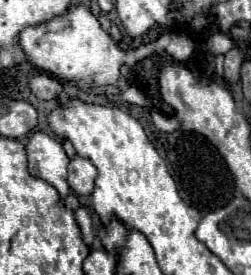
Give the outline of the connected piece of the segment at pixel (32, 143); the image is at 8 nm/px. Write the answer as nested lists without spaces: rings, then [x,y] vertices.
[[[34,132],[26,142],[26,154],[28,154],[28,170],[32,172],[32,176],[40,176],[44,182],[52,184],[62,198],[68,196],[70,192],[66,182],[68,156],[60,140],[44,132]]]

